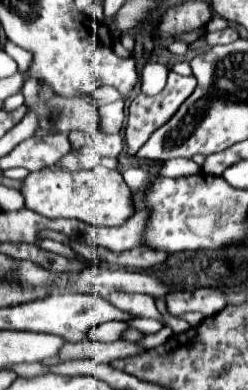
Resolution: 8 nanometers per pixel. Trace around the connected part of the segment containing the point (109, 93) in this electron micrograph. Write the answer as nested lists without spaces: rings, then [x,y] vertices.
[[[99,86],[99,90],[97,90],[97,98],[101,98],[101,102],[115,102],[115,100],[119,100],[121,98],[121,94],[115,90],[115,88],[111,88],[111,86]]]

